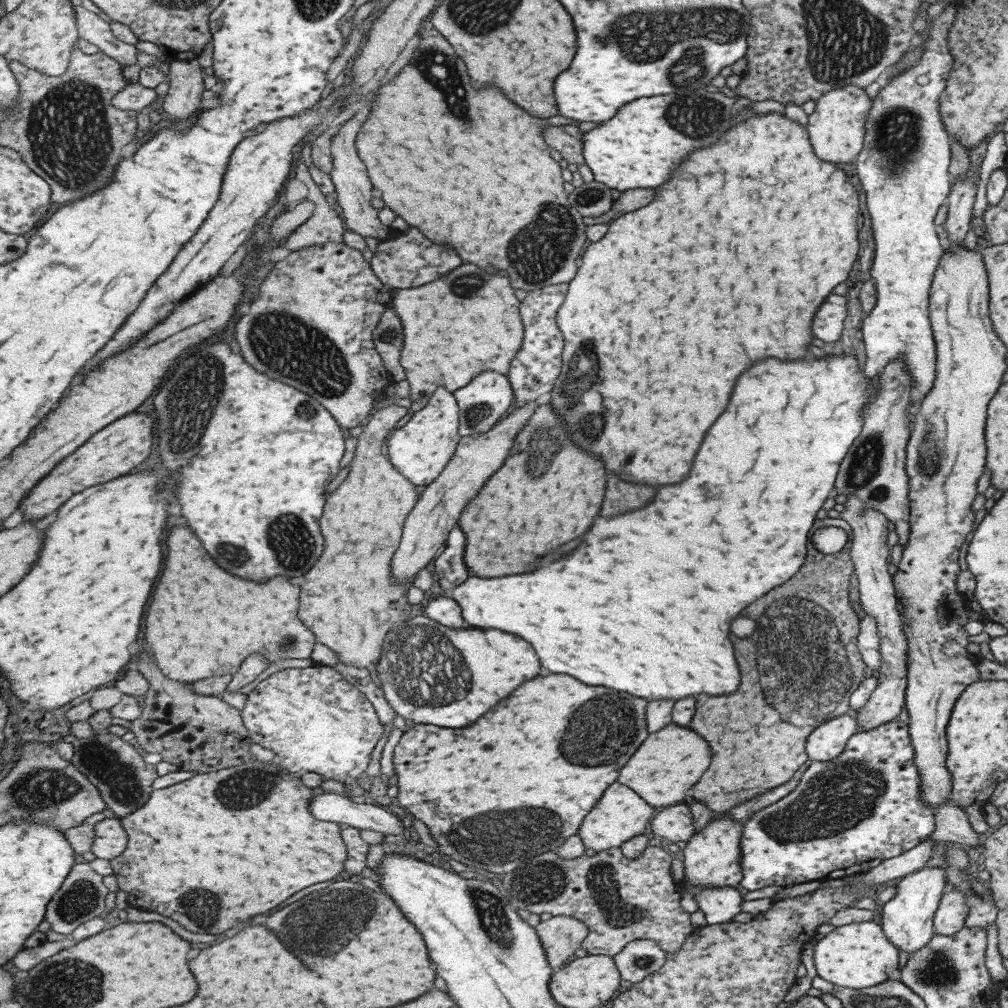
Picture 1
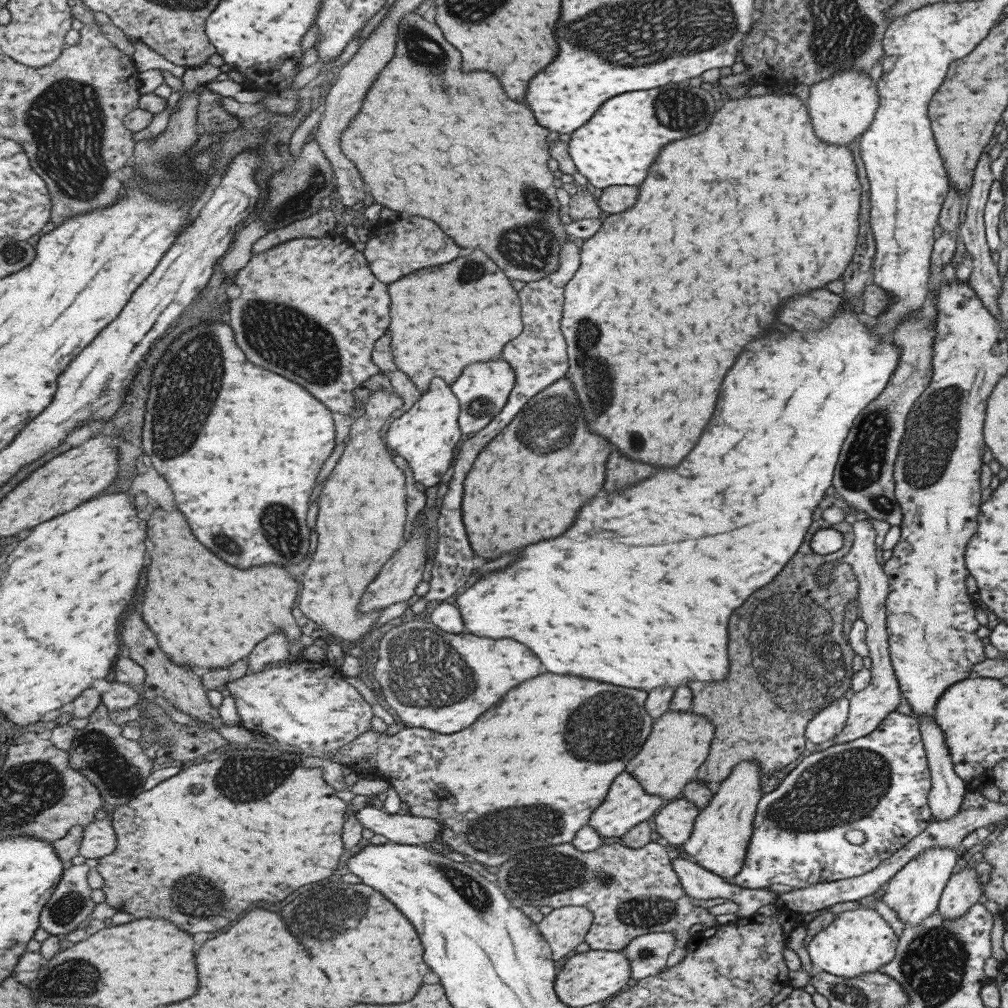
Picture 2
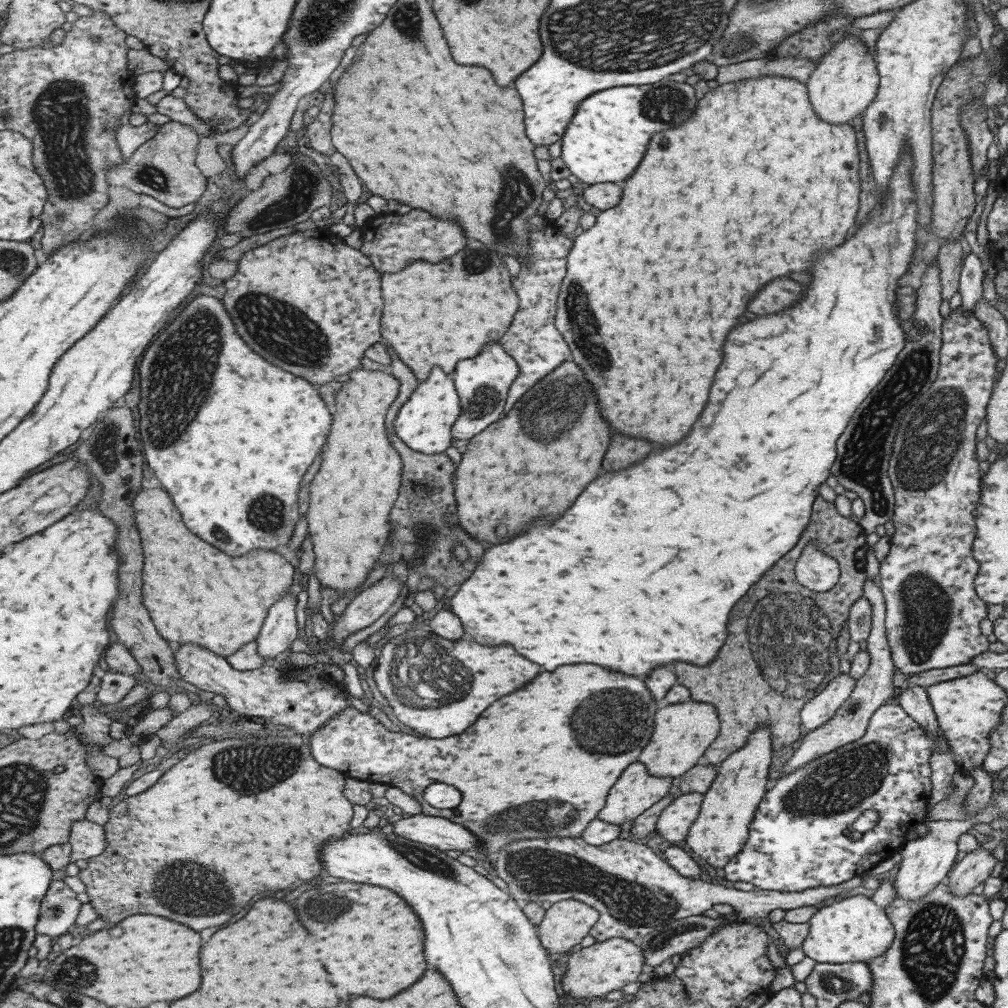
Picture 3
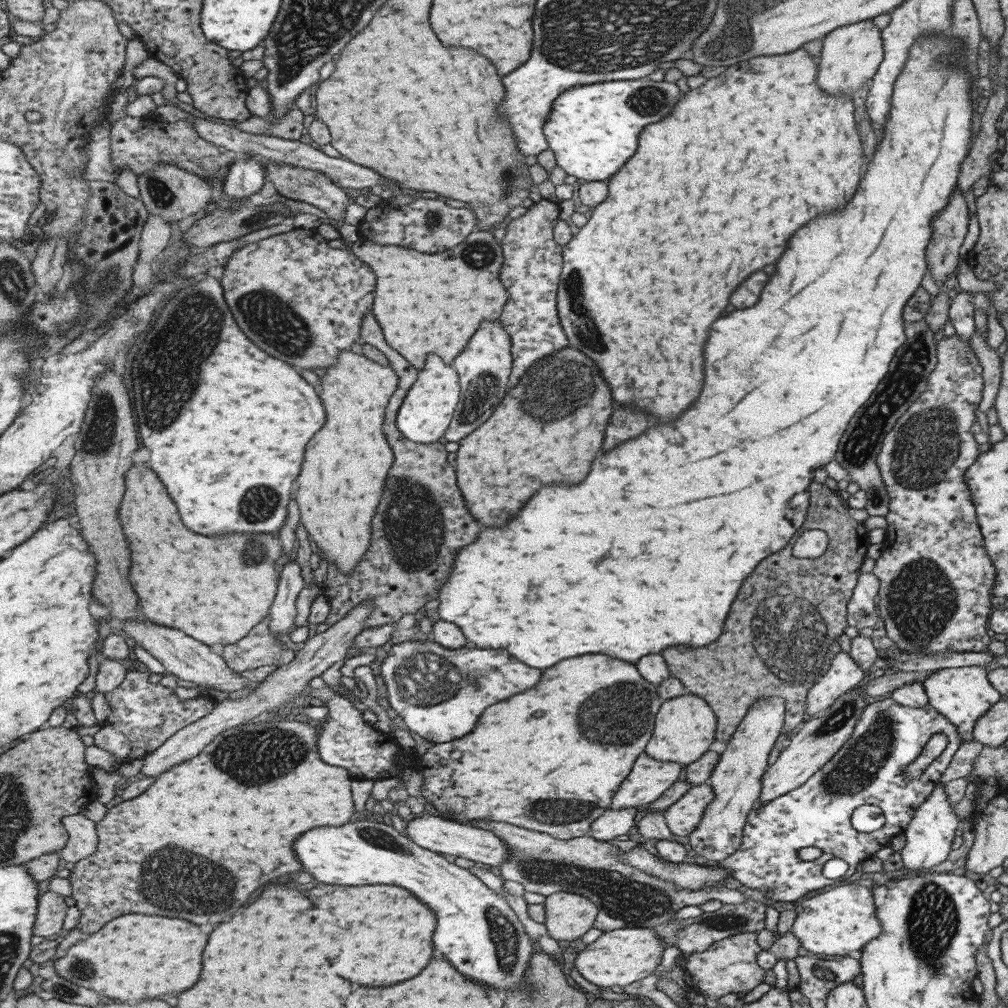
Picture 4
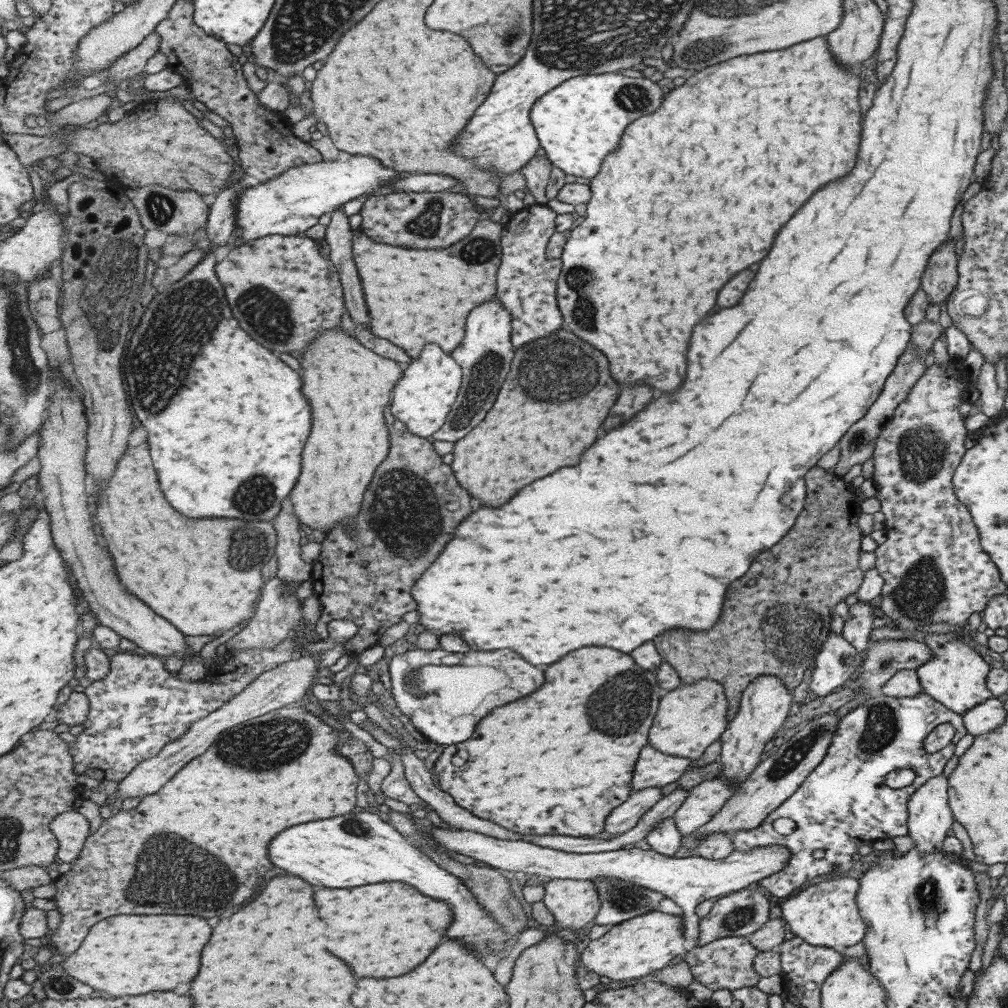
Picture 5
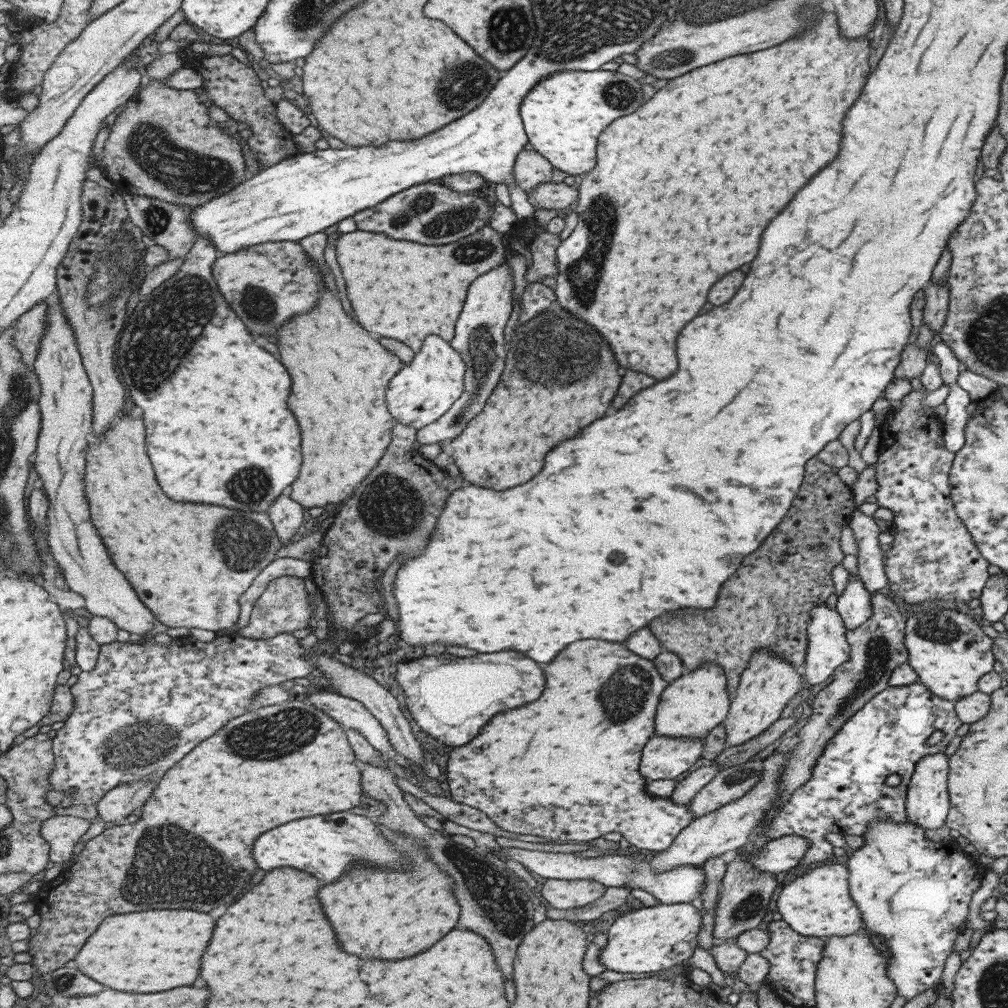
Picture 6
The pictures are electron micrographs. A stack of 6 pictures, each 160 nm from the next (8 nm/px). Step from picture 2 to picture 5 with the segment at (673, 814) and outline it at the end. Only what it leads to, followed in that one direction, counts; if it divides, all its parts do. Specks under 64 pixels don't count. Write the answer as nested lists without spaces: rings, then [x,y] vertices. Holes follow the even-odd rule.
[[[717,777],[690,788],[684,803],[672,817],[681,836],[692,833],[698,826],[711,820],[731,795],[730,782]]]

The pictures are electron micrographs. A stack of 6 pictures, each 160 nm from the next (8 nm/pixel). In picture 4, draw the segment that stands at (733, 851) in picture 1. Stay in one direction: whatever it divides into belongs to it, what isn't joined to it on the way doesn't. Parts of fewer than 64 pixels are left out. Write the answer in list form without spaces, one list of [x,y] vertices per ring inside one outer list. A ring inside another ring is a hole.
[[[768,696],[754,700],[746,708],[746,713],[742,716],[736,729],[730,734],[726,747],[718,755],[717,762],[706,780],[707,784],[712,788],[714,797],[705,807],[701,821],[693,832],[689,833],[684,842],[689,844],[689,851],[702,860],[713,860],[716,863],[727,858],[741,844],[741,833],[747,814],[757,806],[756,802],[761,785],[760,778],[767,766],[767,756],[771,752],[771,746],[775,742],[775,738],[780,734],[780,728],[784,723],[784,702],[782,697]]]

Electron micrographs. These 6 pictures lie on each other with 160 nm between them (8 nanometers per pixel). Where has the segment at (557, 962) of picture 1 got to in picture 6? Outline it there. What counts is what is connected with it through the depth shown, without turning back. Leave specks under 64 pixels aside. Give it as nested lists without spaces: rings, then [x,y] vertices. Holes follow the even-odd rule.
[[[545,879],[538,889],[538,894],[544,904],[565,910],[596,901],[605,889],[606,886],[593,879]]]

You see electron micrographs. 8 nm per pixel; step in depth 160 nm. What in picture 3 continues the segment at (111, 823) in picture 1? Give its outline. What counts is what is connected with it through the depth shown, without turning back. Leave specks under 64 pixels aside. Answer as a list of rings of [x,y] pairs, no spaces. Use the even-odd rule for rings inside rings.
[[[92,820],[77,821],[72,828],[70,843],[73,847],[72,862],[75,860],[89,860],[106,851],[105,827],[101,823]]]

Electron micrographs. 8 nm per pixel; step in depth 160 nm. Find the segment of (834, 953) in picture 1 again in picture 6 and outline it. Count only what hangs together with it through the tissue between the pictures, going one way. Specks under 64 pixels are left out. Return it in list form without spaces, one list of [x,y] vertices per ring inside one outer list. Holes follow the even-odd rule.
[[[824,864],[809,867],[785,884],[775,902],[777,912],[791,930],[804,937],[827,938],[853,934],[863,921],[853,899],[850,897],[847,882],[848,872],[842,864]]]

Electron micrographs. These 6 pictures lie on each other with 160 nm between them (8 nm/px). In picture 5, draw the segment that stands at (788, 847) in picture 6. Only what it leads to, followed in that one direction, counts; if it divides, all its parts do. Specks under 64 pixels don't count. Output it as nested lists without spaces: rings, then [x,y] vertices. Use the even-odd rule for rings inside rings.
[[[434,827],[429,832],[431,838],[449,853],[461,853],[483,862],[487,867],[499,870],[509,870],[518,876],[535,874],[549,879],[596,880],[596,878],[618,878],[638,886],[644,886],[653,892],[669,898],[681,908],[684,914],[684,938],[696,944],[698,939],[697,920],[694,907],[703,900],[729,894],[747,886],[751,886],[762,878],[785,868],[790,857],[788,848],[779,845],[758,846],[746,851],[733,850],[729,856],[719,860],[707,860],[694,854],[665,856],[654,850],[642,850],[638,847],[617,849],[600,853],[575,854],[537,846],[521,840],[504,841],[477,831],[449,827],[443,829]]]

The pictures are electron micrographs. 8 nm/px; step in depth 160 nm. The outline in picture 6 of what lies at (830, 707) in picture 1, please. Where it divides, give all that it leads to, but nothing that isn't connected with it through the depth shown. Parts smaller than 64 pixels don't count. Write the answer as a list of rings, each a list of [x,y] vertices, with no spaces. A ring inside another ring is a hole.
[[[816,456],[809,458],[789,510],[764,538],[763,544],[755,552],[747,554],[741,560],[741,566],[735,570],[735,574],[725,580],[715,598],[715,606],[709,610],[679,608],[675,612],[661,614],[653,622],[649,622],[647,628],[653,632],[663,651],[674,652],[681,659],[686,672],[695,670],[694,668],[704,662],[714,662],[722,666],[729,699],[734,696],[741,671],[745,670],[749,657],[757,649],[767,649],[796,668],[804,662],[809,612],[811,608],[823,604],[827,596],[834,592],[831,571],[845,556],[839,548],[839,532],[848,524],[850,514],[854,510],[852,493],[849,487],[833,474],[833,468]]]

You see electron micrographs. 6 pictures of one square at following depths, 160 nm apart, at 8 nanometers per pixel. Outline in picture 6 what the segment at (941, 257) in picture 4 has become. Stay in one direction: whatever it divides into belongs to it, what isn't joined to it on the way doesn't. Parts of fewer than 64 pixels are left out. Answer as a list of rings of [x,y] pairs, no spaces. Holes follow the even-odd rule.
[[[929,281],[929,284],[925,284],[923,292],[925,302],[921,323],[928,326],[934,334],[939,334],[948,311],[948,286],[946,281],[941,285]]]

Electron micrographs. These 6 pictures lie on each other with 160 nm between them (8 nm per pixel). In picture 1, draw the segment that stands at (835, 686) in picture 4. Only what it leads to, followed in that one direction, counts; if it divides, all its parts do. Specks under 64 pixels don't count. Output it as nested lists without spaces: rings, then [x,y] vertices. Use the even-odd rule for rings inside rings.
[[[846,713],[816,726],[805,741],[805,752],[811,761],[828,761],[835,758],[850,736],[858,732],[854,718]]]

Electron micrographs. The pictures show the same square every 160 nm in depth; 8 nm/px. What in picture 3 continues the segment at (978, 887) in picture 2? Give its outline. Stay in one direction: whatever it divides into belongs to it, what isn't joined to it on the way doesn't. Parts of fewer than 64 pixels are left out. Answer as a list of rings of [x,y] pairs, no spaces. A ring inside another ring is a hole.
[[[980,845],[979,848],[966,853],[946,876],[948,889],[952,895],[964,897],[973,892],[973,888],[989,878],[995,864],[991,855],[992,845]]]

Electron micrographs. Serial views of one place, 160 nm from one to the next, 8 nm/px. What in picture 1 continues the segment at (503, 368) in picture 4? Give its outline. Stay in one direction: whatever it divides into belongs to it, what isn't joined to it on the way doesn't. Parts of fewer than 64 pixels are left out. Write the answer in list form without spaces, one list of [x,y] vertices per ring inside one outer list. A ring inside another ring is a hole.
[[[483,372],[473,382],[454,392],[460,403],[461,436],[487,432],[489,426],[507,412],[511,404],[511,388],[507,376]]]

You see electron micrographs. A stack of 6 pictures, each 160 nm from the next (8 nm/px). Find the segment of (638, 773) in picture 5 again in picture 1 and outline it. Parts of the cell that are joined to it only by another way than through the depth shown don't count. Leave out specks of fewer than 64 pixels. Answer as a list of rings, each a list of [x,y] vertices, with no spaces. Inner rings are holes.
[[[620,782],[611,783],[595,803],[592,810],[583,818],[577,835],[583,841],[585,848],[600,851],[619,847],[632,836],[648,833],[648,822],[652,820],[656,809],[649,806],[638,794]]]

